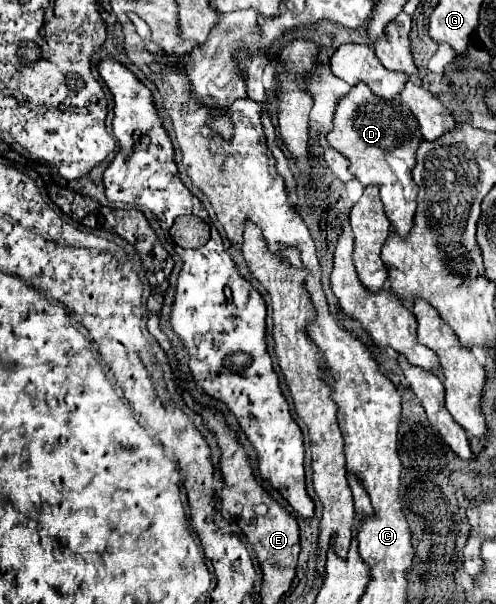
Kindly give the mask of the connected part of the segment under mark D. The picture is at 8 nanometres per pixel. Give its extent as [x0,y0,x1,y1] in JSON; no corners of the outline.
[327,84,423,238]

